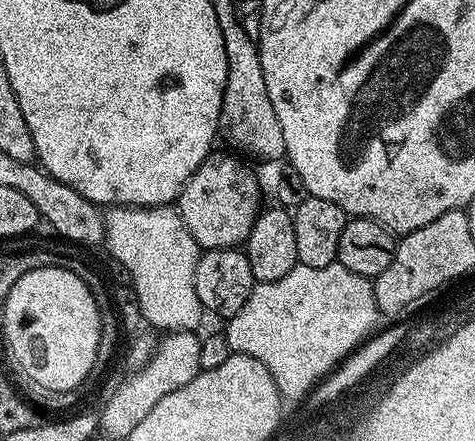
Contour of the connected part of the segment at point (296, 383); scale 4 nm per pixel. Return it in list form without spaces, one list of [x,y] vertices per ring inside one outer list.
[[[338,261],[328,268],[308,268],[299,264],[288,272],[288,276],[280,276],[280,280],[254,285],[240,312],[228,319],[228,337],[233,353],[252,356],[268,368],[275,388],[287,403],[301,403],[327,374],[333,373],[346,357],[371,337],[370,329],[379,318],[371,279],[348,272],[348,268]]]

